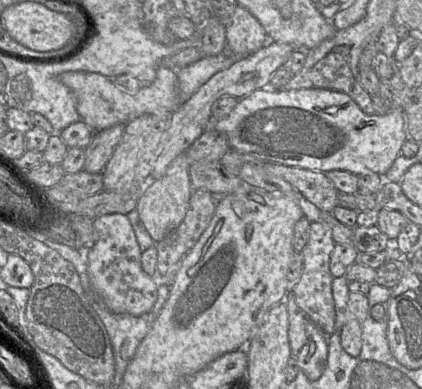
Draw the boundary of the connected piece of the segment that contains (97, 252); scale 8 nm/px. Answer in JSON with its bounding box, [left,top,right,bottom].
[86,213,164,316]

